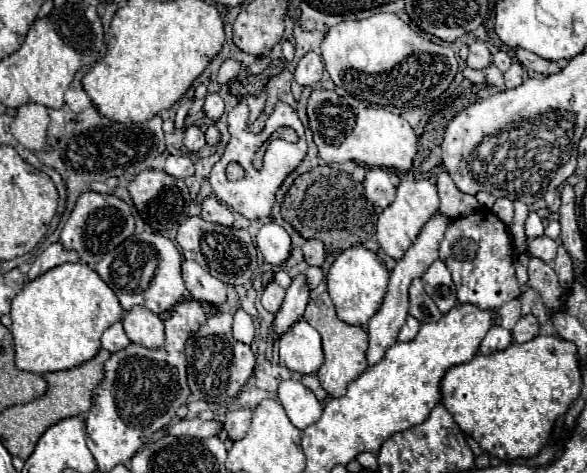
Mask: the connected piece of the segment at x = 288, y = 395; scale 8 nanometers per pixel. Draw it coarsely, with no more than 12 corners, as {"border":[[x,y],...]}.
{"border":[[282,380],[278,400],[290,422],[304,430],[322,416],[314,392]]}

